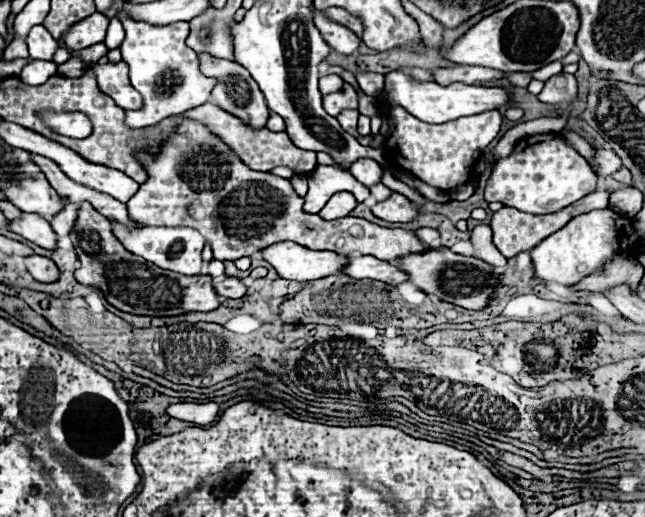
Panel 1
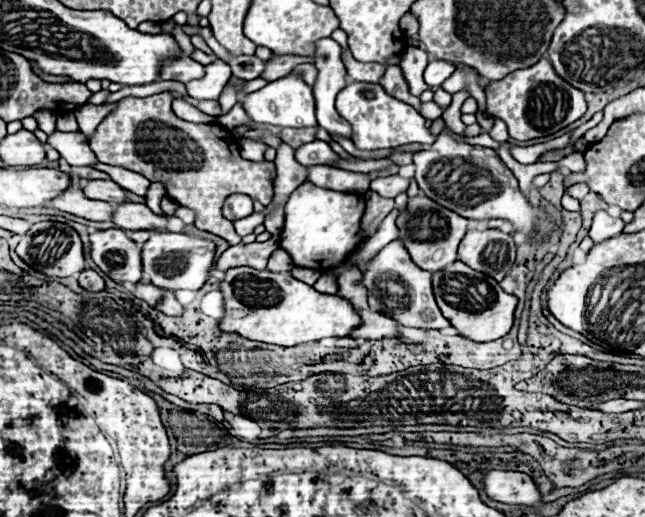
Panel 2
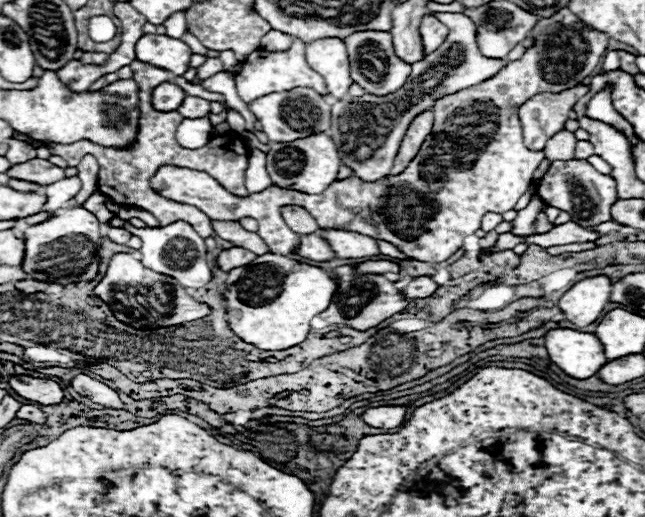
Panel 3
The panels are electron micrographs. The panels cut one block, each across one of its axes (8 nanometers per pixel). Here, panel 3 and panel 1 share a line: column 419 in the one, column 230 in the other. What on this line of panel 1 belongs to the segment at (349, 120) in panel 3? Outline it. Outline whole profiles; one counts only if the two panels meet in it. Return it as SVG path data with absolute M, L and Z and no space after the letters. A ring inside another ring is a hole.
M202 62L202 72L206 72L206 76L218 76L218 84L212 90L212 98L216 102L216 106L220 106L228 114L236 116L238 120L242 120L250 128L264 128L266 126L270 110L266 106L264 94L258 90L258 84L250 78L246 68L242 68L236 62Z

